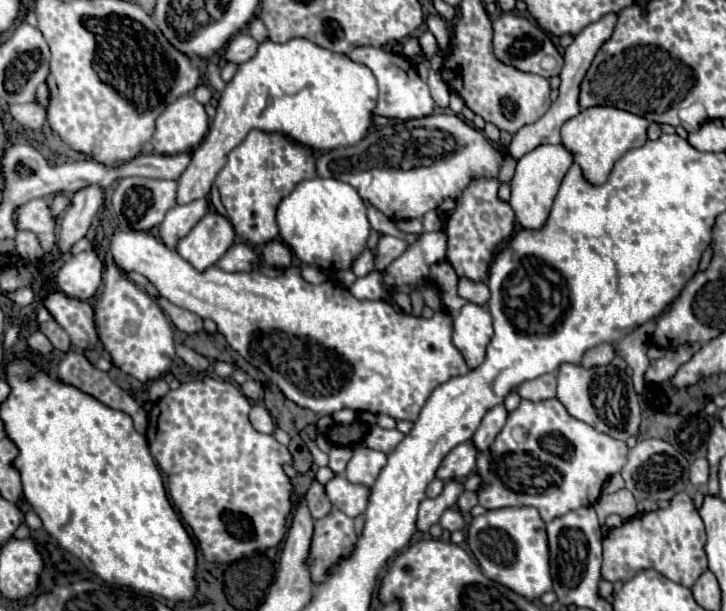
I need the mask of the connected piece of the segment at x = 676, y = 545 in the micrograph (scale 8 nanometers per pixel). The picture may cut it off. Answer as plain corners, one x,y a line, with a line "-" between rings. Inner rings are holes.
682,492
676,494
668,508
638,514
630,518
620,528
612,528
604,538
604,562
602,562
602,578
616,582
616,580
630,580
636,572
654,568
672,582
682,586
692,586
698,576
708,570
706,552
702,546
706,544
706,530
700,514
694,510
690,494

